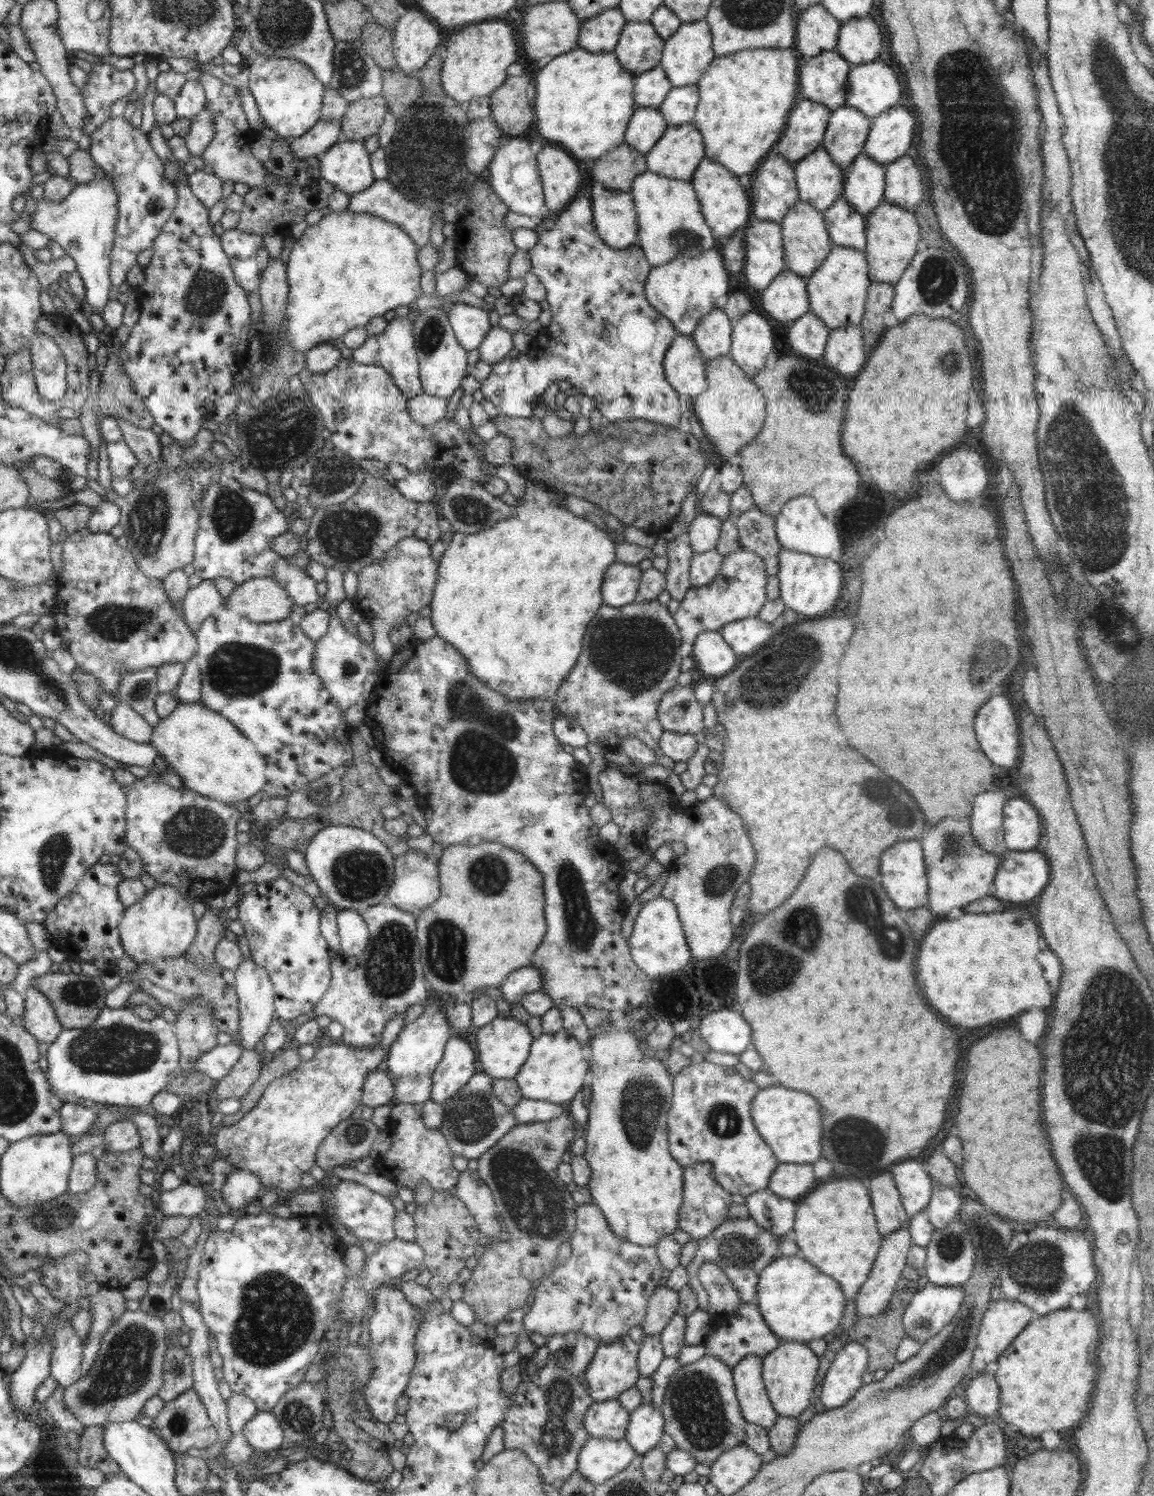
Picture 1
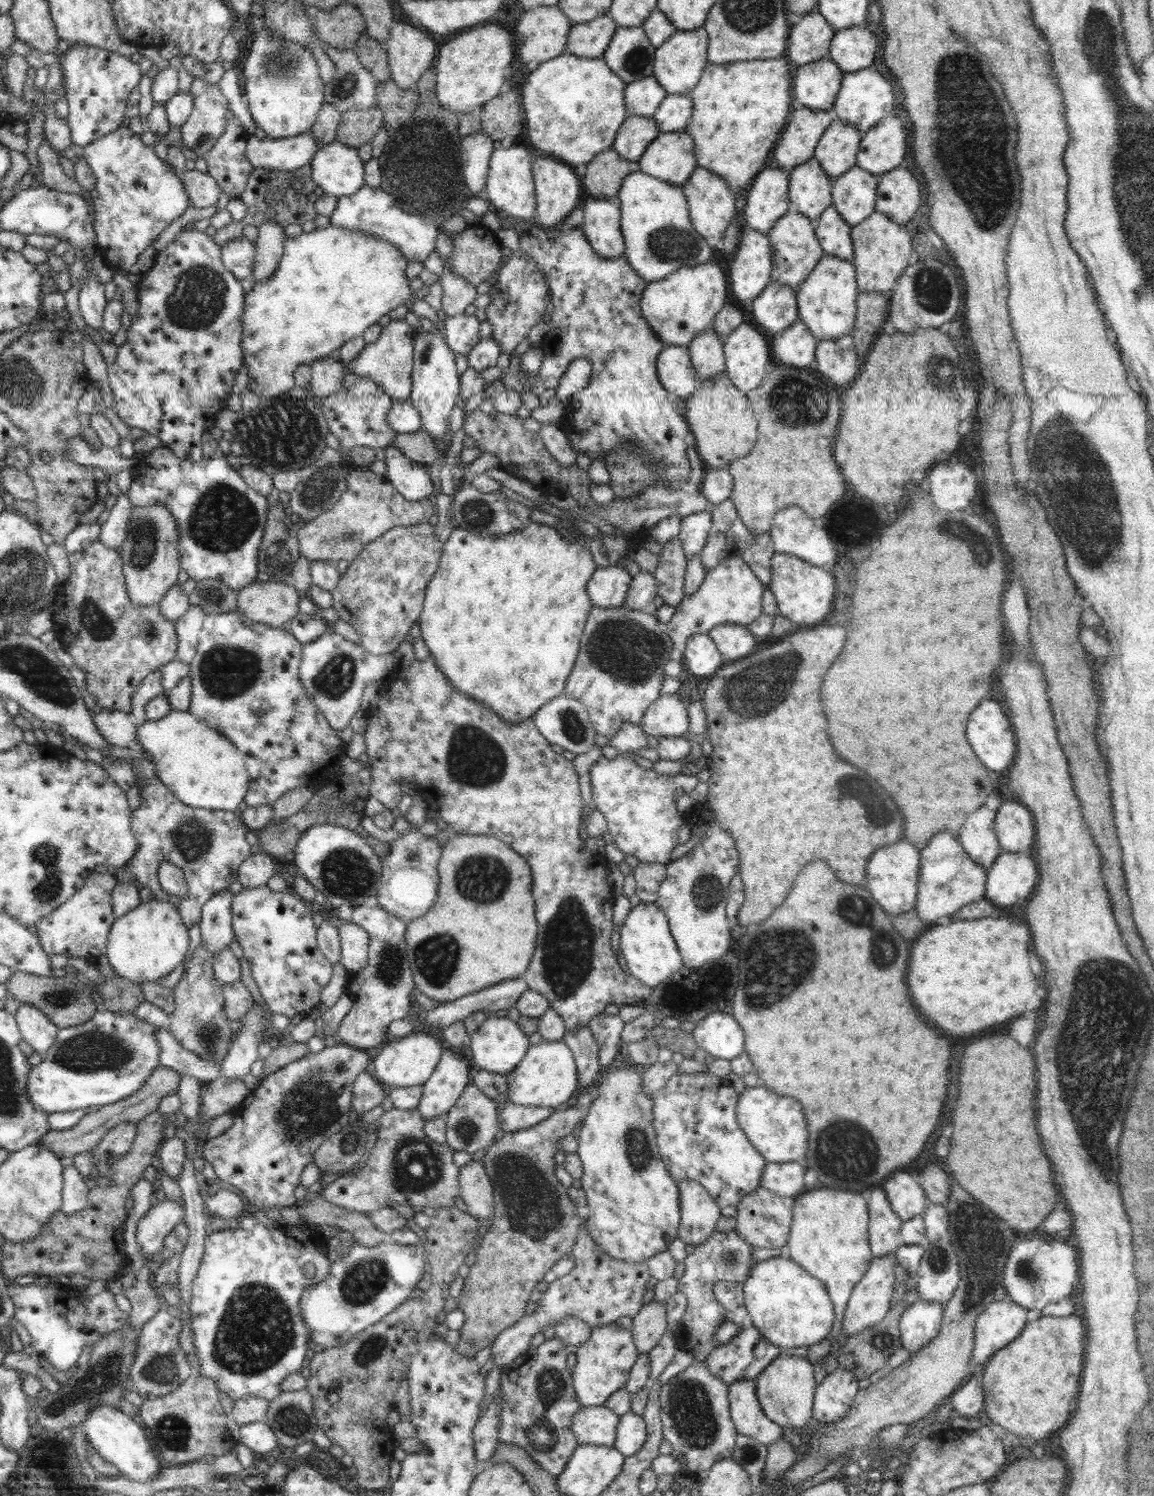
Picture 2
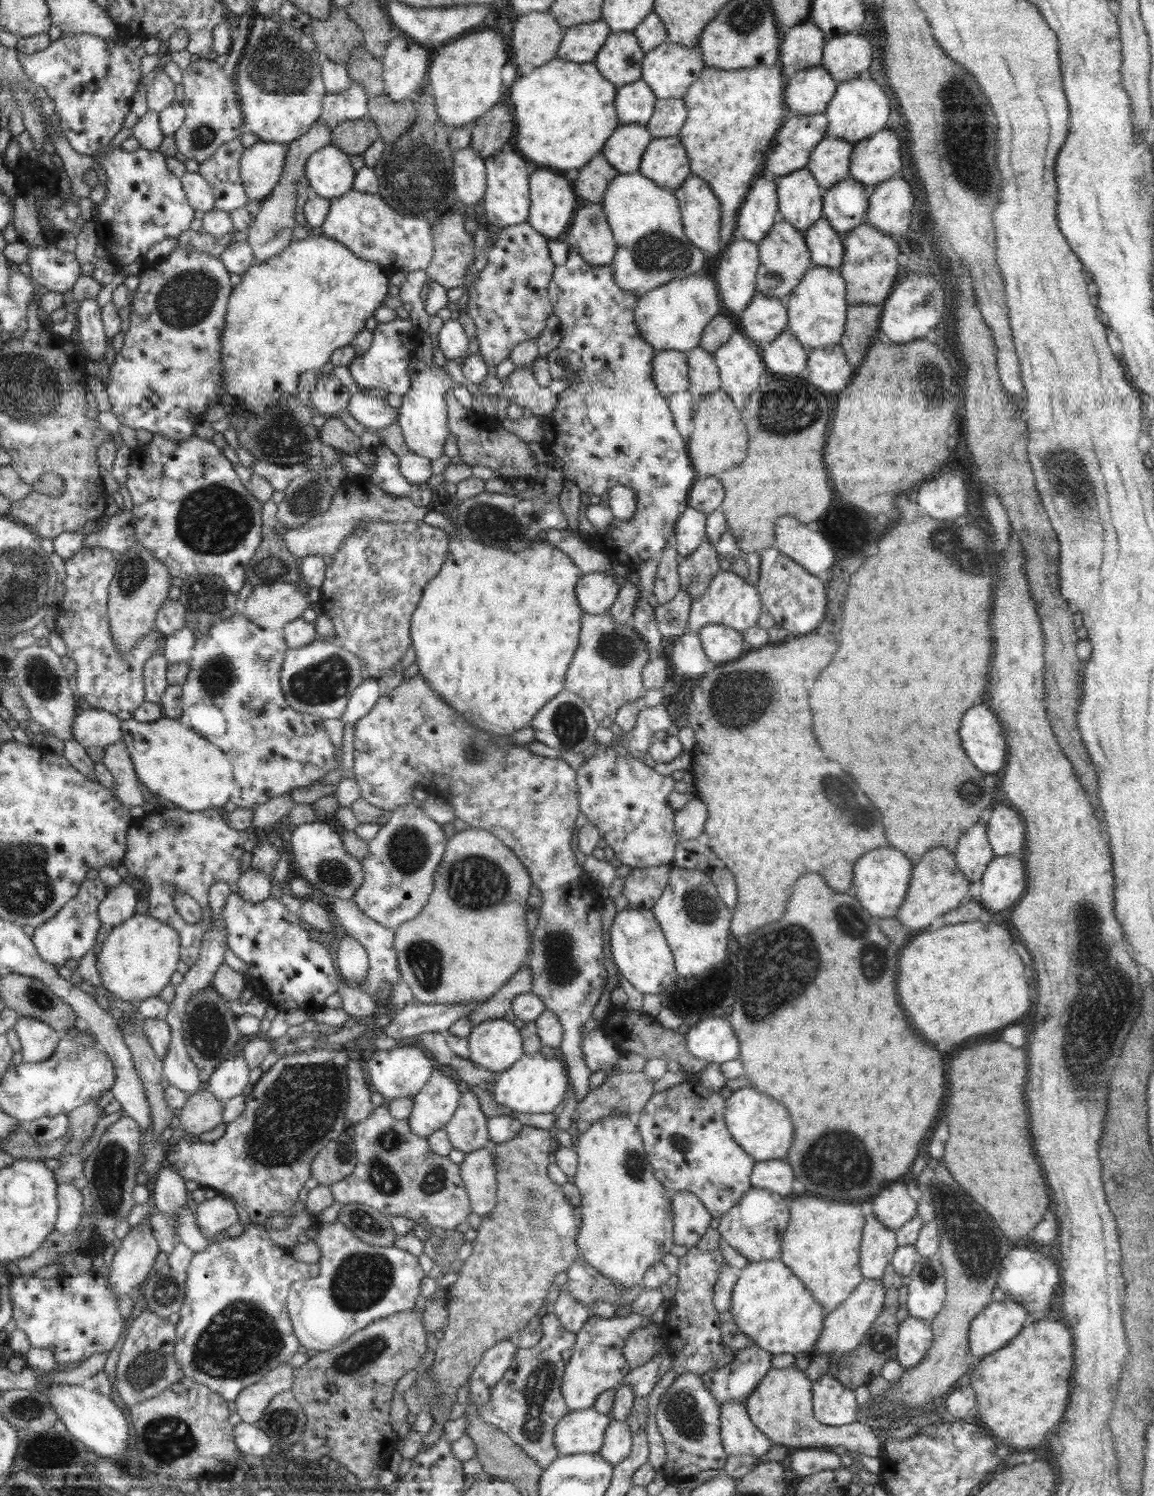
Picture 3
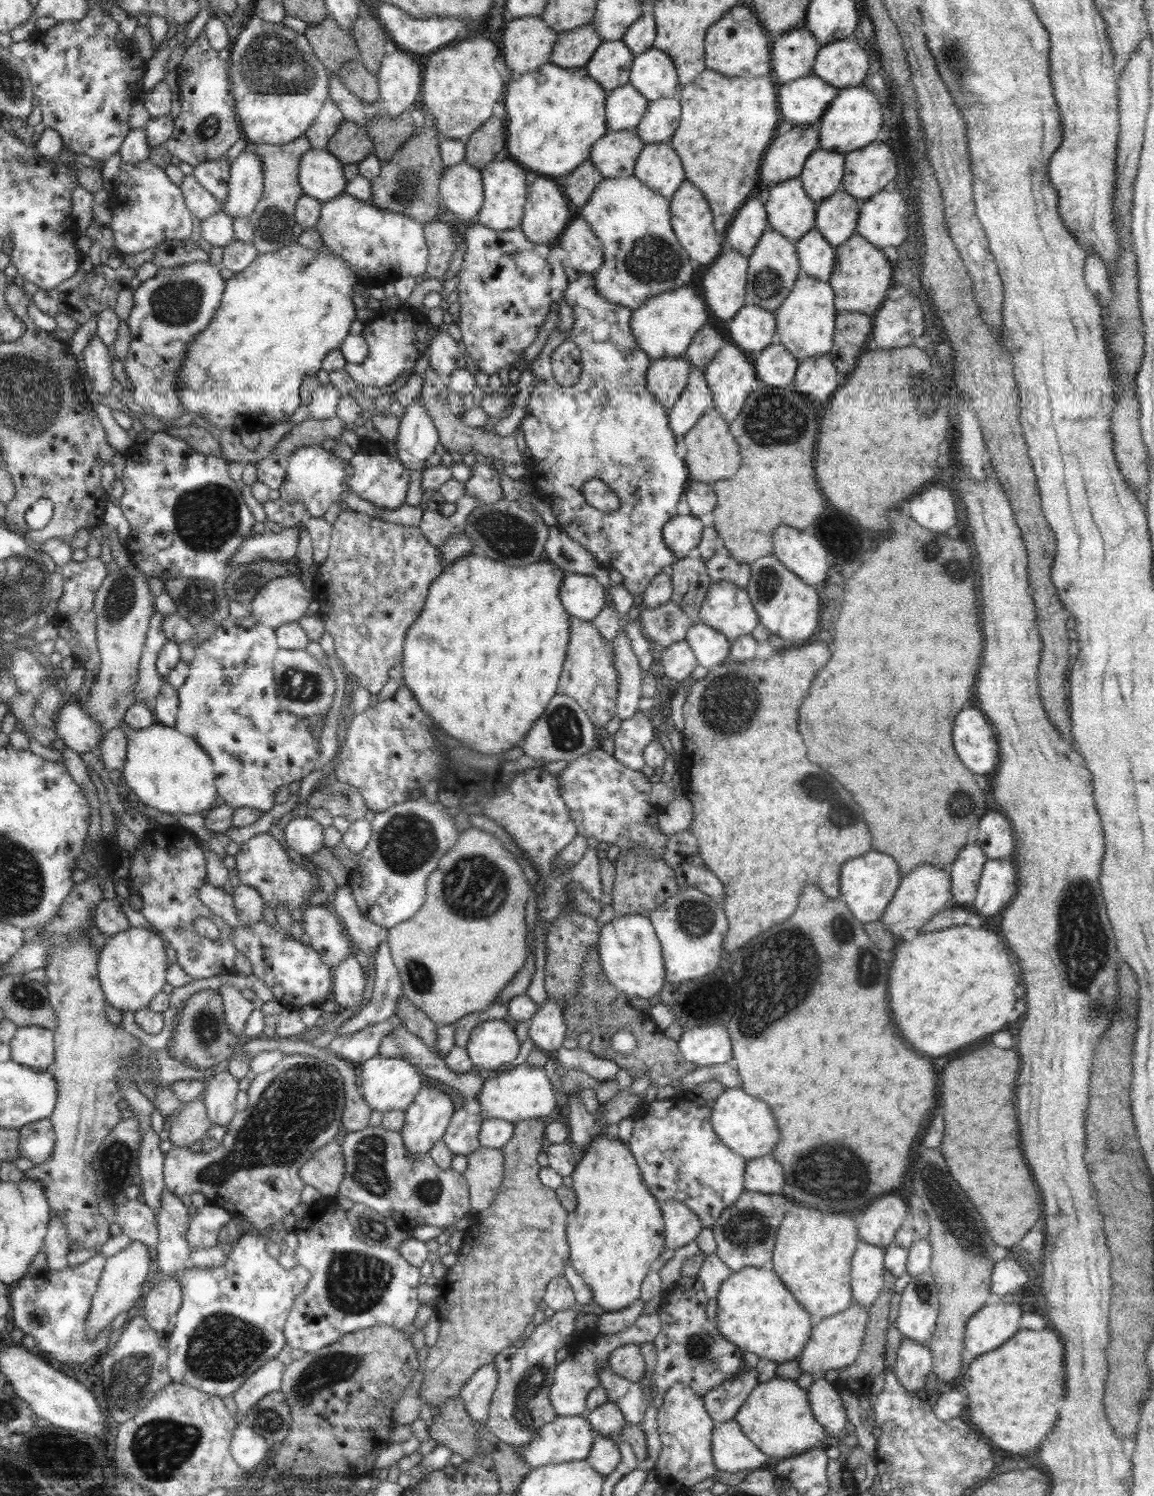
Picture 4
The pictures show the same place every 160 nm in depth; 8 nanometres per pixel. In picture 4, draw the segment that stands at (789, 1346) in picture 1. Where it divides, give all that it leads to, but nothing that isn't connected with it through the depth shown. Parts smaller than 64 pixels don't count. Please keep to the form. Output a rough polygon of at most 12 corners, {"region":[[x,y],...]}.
{"region":[[776,1375],[735,1418],[768,1458],[832,1439],[807,1391]]}

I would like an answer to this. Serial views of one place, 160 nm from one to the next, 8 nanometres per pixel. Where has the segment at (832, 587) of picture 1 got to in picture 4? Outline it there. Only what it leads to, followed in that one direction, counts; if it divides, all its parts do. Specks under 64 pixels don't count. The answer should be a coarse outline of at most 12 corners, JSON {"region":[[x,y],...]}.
{"region":[[773,554],[751,565],[759,622],[787,645],[818,626],[820,596]]}

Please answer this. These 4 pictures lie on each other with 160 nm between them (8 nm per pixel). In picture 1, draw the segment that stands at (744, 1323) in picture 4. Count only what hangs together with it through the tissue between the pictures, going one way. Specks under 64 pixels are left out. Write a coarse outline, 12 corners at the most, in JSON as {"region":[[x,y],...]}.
{"region":[[797,1255],[776,1257],[755,1296],[779,1340],[839,1328],[836,1279]]}

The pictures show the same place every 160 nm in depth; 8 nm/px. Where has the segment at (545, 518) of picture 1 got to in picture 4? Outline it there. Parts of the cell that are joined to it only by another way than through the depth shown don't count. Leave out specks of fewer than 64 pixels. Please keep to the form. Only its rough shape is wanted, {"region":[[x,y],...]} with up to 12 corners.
{"region":[[473,550],[407,630],[404,686],[462,746],[557,693],[566,574]]}

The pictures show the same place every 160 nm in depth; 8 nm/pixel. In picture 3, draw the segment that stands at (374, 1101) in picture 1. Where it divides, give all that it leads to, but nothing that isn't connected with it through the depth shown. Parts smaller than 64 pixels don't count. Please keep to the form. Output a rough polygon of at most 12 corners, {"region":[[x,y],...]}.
{"region":[[358,1057],[347,1062],[348,1123],[366,1120],[376,1108]]}

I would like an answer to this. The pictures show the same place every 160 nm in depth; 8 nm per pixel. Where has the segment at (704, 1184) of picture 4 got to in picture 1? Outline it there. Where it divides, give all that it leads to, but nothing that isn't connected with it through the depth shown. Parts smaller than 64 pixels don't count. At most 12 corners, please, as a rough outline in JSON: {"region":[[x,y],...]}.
{"region":[[730,1066],[674,1076],[669,1151],[747,1197],[778,1159],[756,1130],[760,1088]]}

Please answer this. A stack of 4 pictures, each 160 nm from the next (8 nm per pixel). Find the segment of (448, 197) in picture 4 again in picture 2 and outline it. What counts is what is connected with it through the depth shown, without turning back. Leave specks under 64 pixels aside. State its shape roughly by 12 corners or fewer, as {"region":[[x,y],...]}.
{"region":[[482,130],[462,139],[462,174],[474,196],[485,190],[496,140]]}

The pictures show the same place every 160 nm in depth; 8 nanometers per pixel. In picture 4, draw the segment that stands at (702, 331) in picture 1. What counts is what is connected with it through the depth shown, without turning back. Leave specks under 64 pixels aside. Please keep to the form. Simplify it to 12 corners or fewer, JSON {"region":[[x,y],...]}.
{"region":[[692,364],[687,385],[666,412],[685,435],[712,406],[704,369]]}

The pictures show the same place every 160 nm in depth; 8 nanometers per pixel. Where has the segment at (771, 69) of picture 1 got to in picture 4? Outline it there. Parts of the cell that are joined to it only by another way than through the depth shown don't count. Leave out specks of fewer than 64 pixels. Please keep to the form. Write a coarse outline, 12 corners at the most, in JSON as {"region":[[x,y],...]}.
{"region":[[707,68],[668,143],[724,236],[784,127],[771,73]]}

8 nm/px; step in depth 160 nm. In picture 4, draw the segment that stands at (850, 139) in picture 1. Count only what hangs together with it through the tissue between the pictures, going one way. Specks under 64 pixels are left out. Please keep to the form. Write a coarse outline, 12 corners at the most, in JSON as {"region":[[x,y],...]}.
{"region":[[818,148],[799,174],[817,204],[840,189],[845,158]]}

